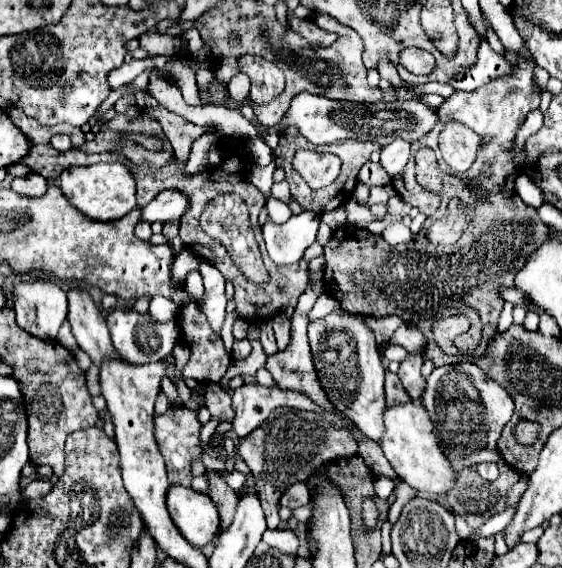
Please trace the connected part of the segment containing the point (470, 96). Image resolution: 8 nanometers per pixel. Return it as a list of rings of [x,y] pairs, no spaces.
[[[516,56],[516,64],[512,66],[512,74],[496,78],[474,92],[454,92],[450,98],[444,100],[444,104],[440,108],[436,108],[440,126],[435,126],[424,138],[420,138],[420,142],[415,142],[414,149],[428,147],[434,150],[438,156],[438,137],[444,129],[444,122],[460,120],[462,124],[466,124],[468,128],[474,128],[474,132],[482,134],[484,138],[490,138],[490,142],[494,142],[496,146],[510,150],[516,130],[524,122],[526,114],[540,106],[540,90],[534,82],[534,68],[536,68],[536,62],[532,62],[532,58]]]

